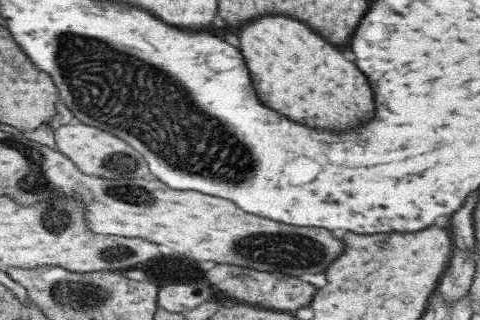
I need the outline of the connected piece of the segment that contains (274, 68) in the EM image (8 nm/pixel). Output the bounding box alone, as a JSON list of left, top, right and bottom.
[239,16,375,130]

